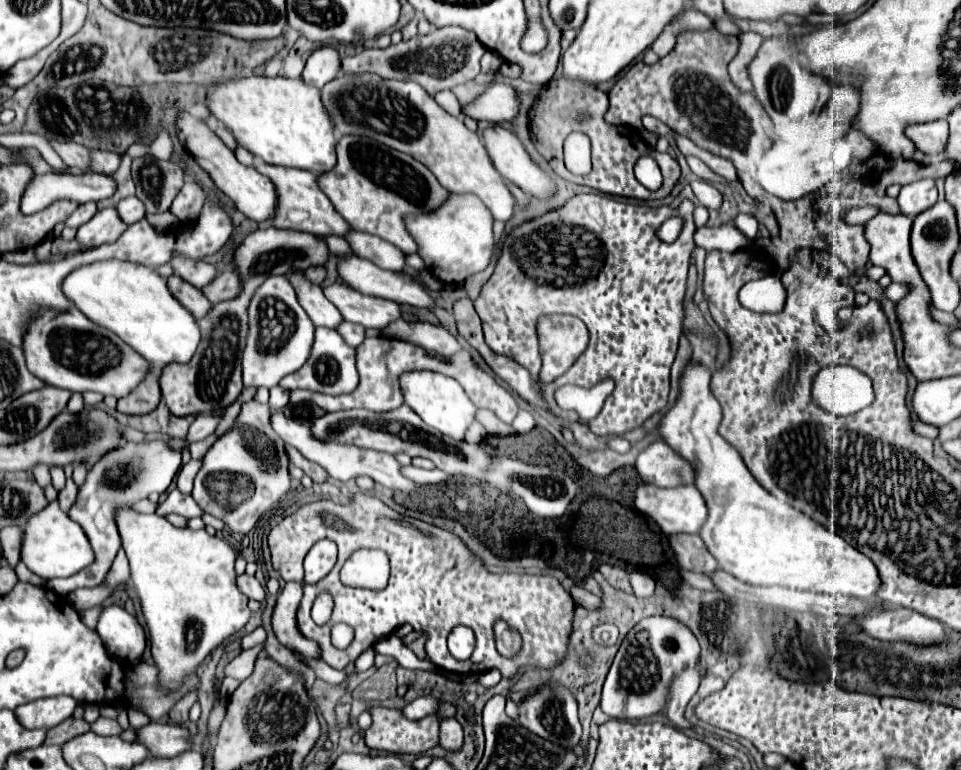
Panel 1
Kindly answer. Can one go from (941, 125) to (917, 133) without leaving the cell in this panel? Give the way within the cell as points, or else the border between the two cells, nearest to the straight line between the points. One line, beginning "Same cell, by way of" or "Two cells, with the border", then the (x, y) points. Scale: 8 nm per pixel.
Same cell, by way of (928, 128)

